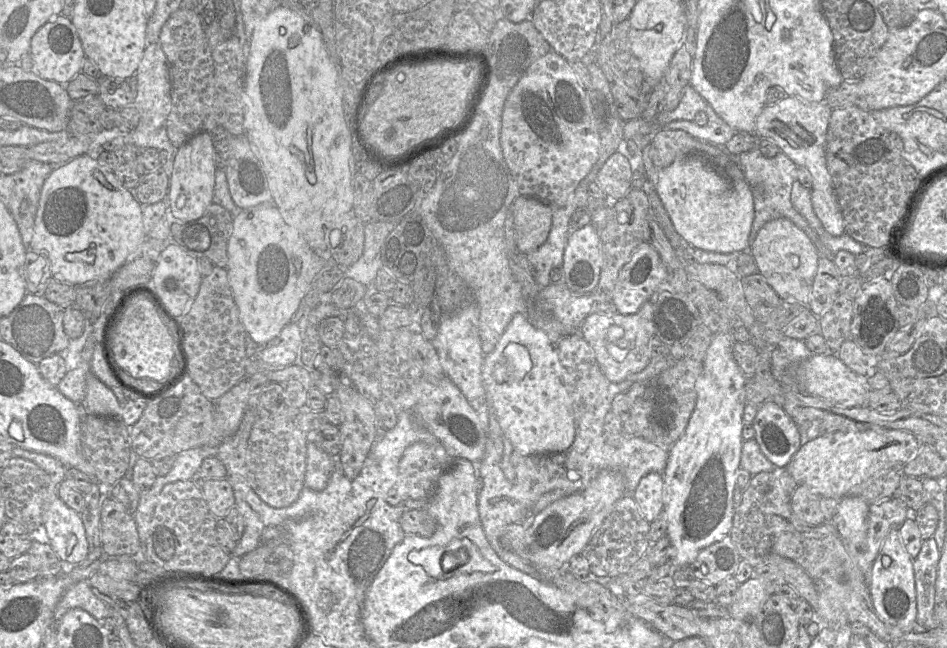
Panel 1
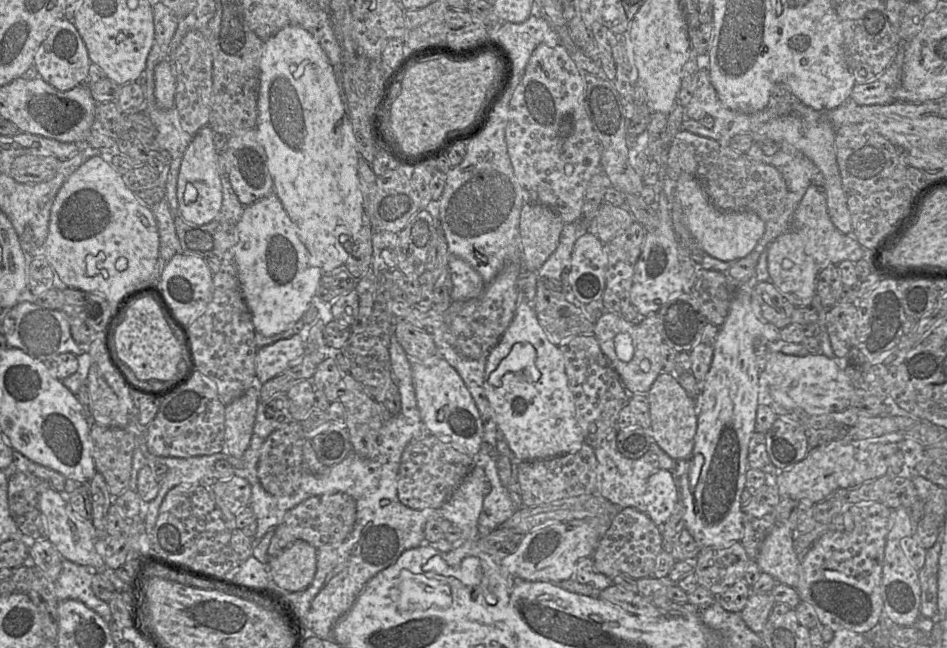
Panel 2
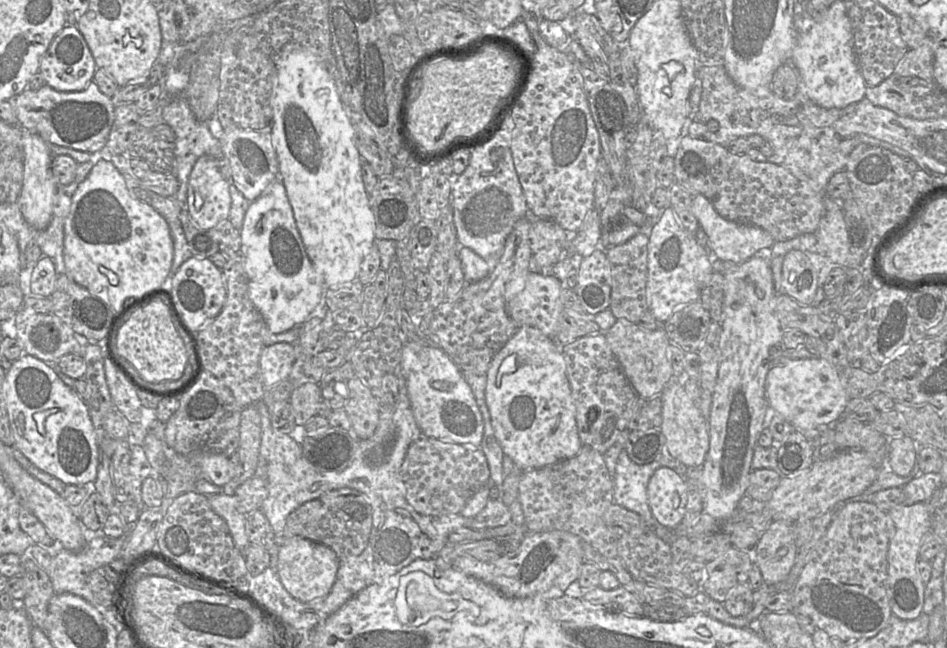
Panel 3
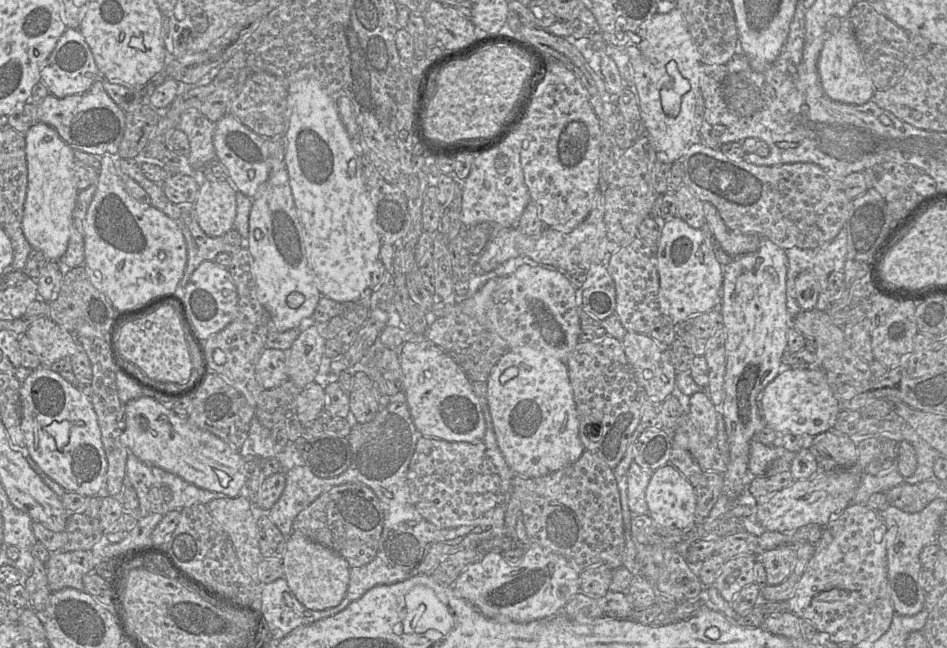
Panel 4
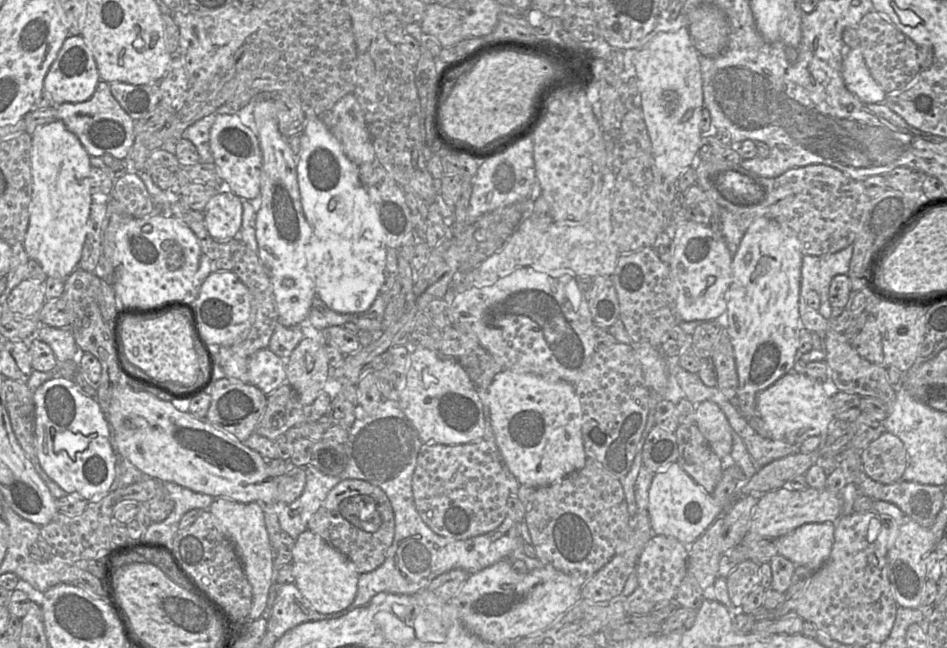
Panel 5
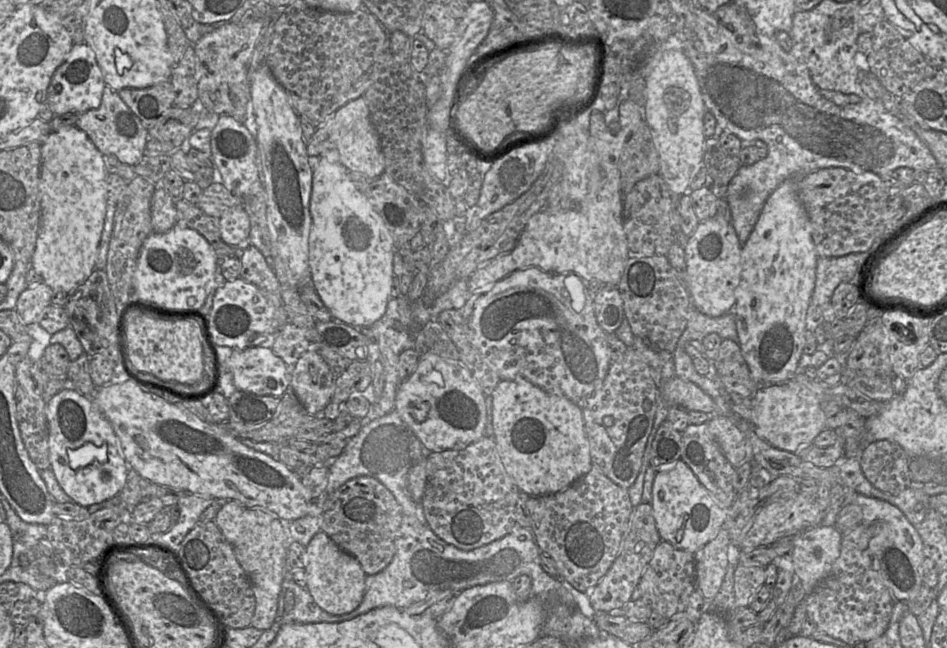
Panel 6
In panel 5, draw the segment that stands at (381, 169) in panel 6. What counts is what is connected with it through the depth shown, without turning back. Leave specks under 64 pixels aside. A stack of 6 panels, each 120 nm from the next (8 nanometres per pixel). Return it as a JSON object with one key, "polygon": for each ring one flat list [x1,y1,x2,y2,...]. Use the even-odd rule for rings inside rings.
{"polygon":[[353,94,341,98,323,119,352,162,357,166,363,163,376,163,375,150,365,118]]}

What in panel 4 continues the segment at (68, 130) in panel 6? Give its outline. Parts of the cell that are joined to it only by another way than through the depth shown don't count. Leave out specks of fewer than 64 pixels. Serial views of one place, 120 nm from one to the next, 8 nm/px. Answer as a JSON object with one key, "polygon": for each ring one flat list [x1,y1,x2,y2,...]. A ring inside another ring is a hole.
{"polygon":[[36,122,24,134,28,182,22,230,32,248,43,252,48,260,58,261,68,247,79,192,72,168,74,150,52,126,43,122]]}

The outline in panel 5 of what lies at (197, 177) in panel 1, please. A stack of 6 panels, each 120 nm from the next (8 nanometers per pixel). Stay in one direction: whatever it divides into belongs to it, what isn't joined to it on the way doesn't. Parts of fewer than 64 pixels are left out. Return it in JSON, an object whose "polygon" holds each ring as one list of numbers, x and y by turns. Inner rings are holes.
{"polygon":[[226,189,214,194,203,211,207,230,214,239,236,237,241,229,242,214,242,199]]}

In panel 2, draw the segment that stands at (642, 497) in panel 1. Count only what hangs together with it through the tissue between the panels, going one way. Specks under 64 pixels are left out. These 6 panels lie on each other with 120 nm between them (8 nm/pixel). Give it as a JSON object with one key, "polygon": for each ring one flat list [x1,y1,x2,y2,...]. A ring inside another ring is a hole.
{"polygon":[[658,469,649,477,644,502,652,522,663,526,679,503,678,484,670,471]]}

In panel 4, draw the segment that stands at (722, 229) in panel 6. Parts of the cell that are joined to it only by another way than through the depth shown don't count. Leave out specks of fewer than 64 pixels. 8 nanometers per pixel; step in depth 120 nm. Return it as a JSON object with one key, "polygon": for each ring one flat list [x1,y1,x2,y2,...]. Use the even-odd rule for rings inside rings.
{"polygon":[[679,217,666,220,656,248,656,262,662,316,677,324,690,316,719,308,723,266,716,259,712,242,701,229,690,227]]}

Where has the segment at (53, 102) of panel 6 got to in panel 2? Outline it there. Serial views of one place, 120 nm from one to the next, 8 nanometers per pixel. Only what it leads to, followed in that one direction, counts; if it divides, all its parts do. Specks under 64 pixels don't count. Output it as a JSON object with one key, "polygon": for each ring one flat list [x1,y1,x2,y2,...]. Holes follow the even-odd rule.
{"polygon":[[64,18,50,29,35,53,34,64,39,76,60,91,87,84,91,61,87,47,72,20]]}

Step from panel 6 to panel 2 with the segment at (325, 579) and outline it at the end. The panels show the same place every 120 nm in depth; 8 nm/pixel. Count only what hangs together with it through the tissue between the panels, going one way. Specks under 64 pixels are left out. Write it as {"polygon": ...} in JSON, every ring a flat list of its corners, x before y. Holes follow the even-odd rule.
{"polygon":[[305,541,290,544,269,561,273,581,289,592,307,589,315,576,316,566,317,549]]}

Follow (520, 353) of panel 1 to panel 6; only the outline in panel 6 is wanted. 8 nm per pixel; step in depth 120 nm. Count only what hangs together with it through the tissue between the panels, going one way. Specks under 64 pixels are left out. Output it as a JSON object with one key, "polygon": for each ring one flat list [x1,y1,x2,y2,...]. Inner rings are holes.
{"polygon":[[523,377,501,380,492,393,493,439,501,462,527,496,560,492,592,468,582,409]]}

